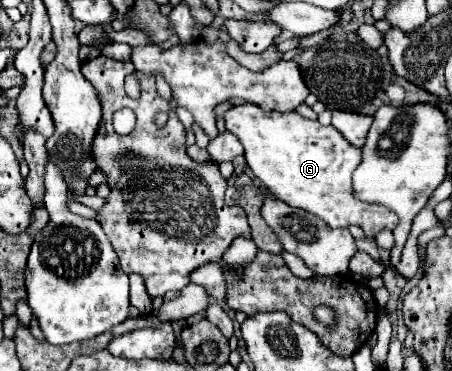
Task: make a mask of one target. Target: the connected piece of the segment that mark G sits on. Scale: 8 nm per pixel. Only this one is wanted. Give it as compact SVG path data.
M248 102L230 108L224 118L226 128L242 142L252 174L286 204L312 212L332 228L356 224L368 240L376 240L380 230L396 228L398 216L392 210L354 198L352 172L362 162L362 150L352 146L334 126L322 126L296 112L268 112Z

